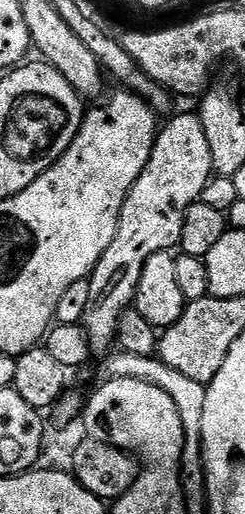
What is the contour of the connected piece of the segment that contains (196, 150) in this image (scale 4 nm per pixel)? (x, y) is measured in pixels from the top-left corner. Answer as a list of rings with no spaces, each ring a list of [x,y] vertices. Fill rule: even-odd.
[[[194,111],[174,116],[170,117],[172,120],[168,124],[166,121],[160,127],[153,154],[145,170],[141,170],[141,178],[133,182],[133,190],[129,190],[125,206],[121,206],[117,234],[113,242],[109,242],[109,250],[101,254],[97,266],[91,271],[89,306],[85,306],[81,323],[87,332],[92,353],[106,353],[116,343],[121,318],[134,305],[145,262],[149,262],[153,254],[179,248],[181,226],[185,226],[185,210],[202,197],[199,195],[206,190],[213,177],[215,163],[201,118]]]

